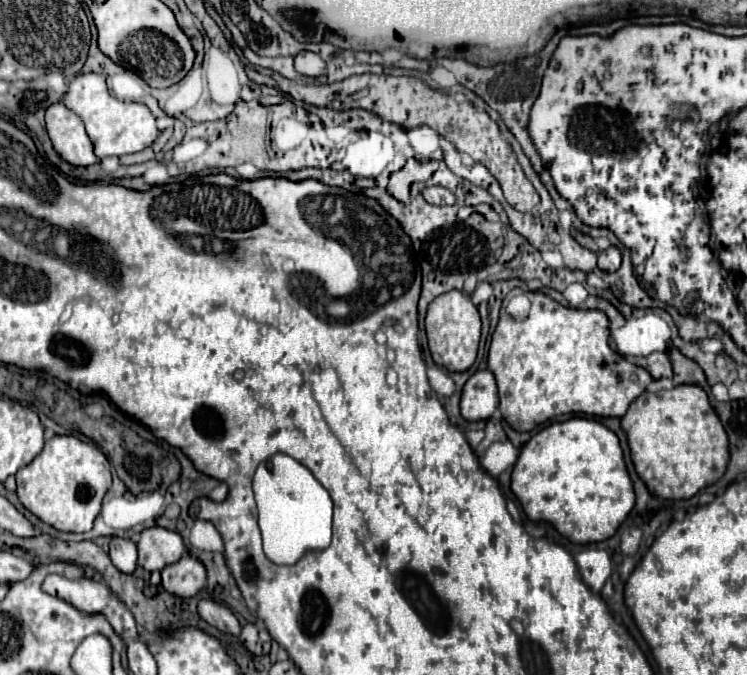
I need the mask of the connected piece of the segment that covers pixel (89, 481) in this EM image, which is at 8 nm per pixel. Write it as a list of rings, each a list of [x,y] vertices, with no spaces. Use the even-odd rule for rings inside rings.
[[[54,435],[42,453],[16,473],[18,497],[44,523],[60,531],[90,531],[100,513],[102,497],[112,487],[112,473],[106,455],[92,443],[84,443],[72,435]]]

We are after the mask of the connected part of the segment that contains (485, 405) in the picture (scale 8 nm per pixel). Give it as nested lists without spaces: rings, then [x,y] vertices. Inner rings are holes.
[[[476,371],[462,389],[460,411],[468,421],[490,419],[498,407],[498,385],[492,371]]]

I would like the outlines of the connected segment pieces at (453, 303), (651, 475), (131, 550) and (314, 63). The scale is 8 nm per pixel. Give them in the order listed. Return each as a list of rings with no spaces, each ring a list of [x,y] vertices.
[[[454,289],[438,295],[438,299],[430,303],[426,315],[426,335],[428,335],[428,345],[434,363],[446,367],[448,371],[466,371],[476,361],[480,329],[482,323],[480,323],[478,307],[470,301],[466,293]]]
[[[676,385],[670,391],[662,391],[660,395],[654,395],[650,391],[642,393],[628,409],[628,413],[622,417],[622,429],[628,435],[632,461],[646,483],[646,487],[664,499],[690,499],[694,497],[702,487],[716,483],[728,467],[730,461],[730,441],[728,433],[710,403],[708,393],[700,385]]]
[[[112,537],[110,559],[122,573],[132,573],[136,569],[136,543],[124,537]]]
[[[300,51],[294,57],[294,67],[298,73],[302,75],[310,75],[310,77],[318,77],[324,71],[324,61],[320,59],[320,55],[312,53],[312,51]]]

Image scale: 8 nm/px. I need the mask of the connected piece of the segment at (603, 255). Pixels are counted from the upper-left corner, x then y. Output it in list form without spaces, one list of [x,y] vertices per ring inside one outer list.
[[[608,247],[606,251],[600,251],[598,253],[598,267],[602,269],[602,271],[616,271],[618,267],[620,267],[620,251],[618,251],[618,247]]]

